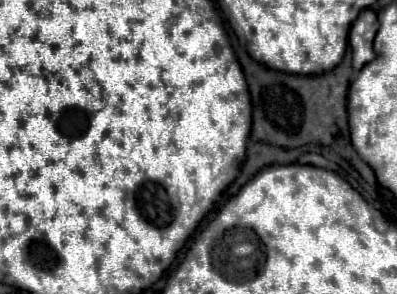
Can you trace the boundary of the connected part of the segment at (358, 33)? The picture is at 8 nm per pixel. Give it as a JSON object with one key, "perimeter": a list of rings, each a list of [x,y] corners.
{"perimeter":[[[362,10],[358,20],[354,20],[350,30],[350,46],[352,46],[352,68],[354,72],[360,72],[364,64],[376,58],[372,50],[374,36],[378,32],[378,18],[374,10]]]}

